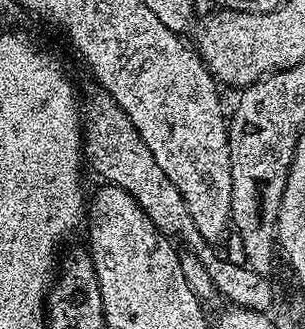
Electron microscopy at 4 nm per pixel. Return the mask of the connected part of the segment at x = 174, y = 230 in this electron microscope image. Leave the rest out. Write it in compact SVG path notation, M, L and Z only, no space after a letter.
M93 86L83 96L83 156L93 163L93 168L103 178L102 181L118 185L142 206L144 213L151 218L157 229L170 238L180 240L184 249L195 254L203 262L211 282L215 282L218 297L238 308L250 308L256 312L268 313L275 304L275 294L269 285L270 279L255 274L248 266L233 266L223 259L216 247L209 243L201 233L185 206L185 202L175 184L169 180L157 163L153 153L146 146L127 114L112 100L105 89Z

